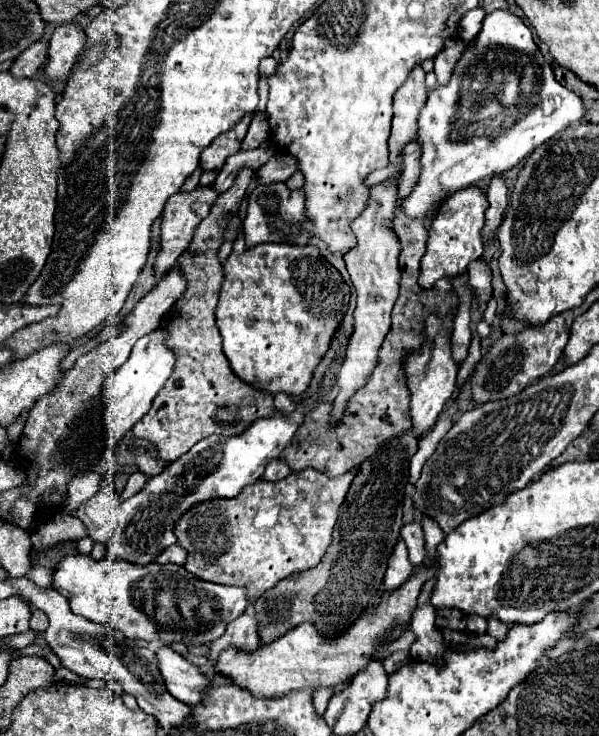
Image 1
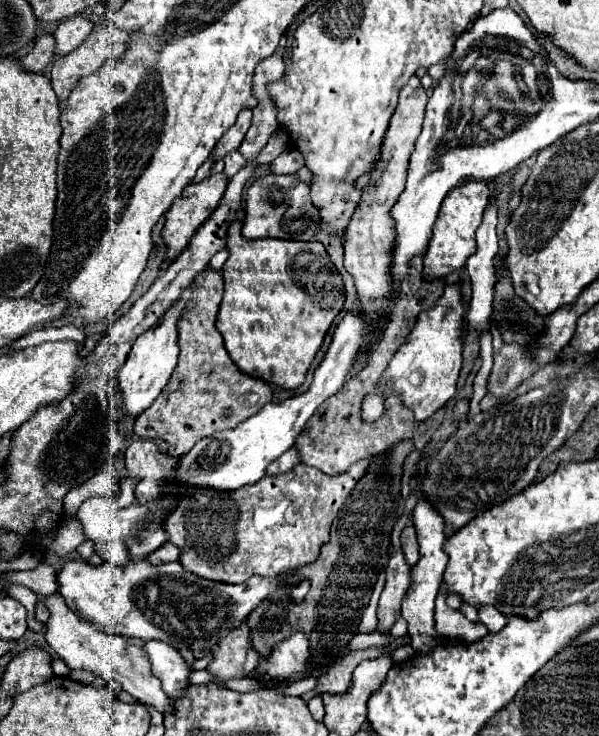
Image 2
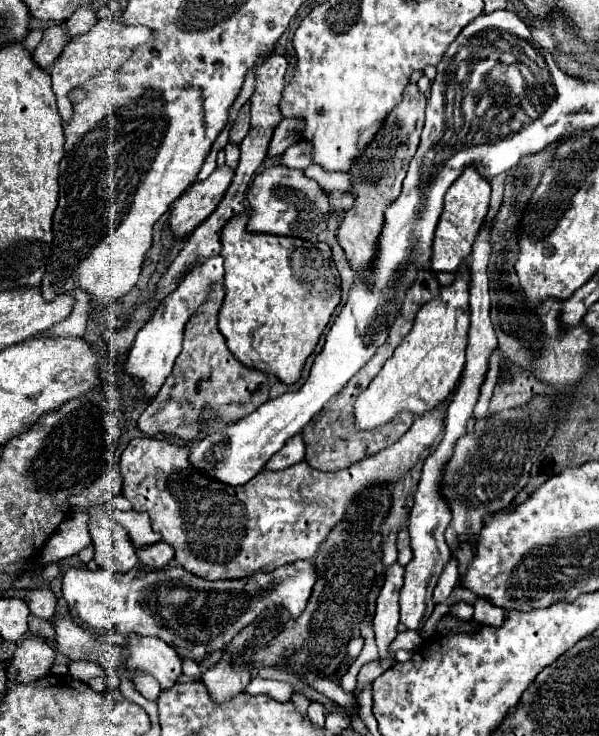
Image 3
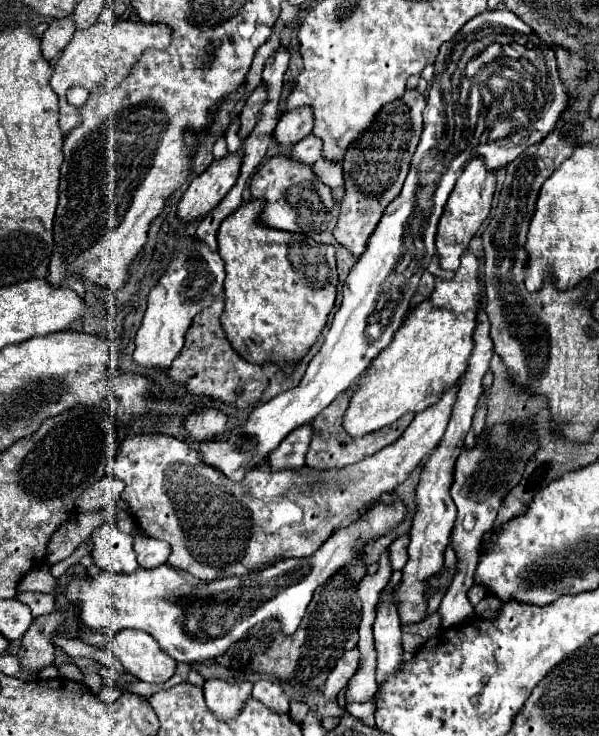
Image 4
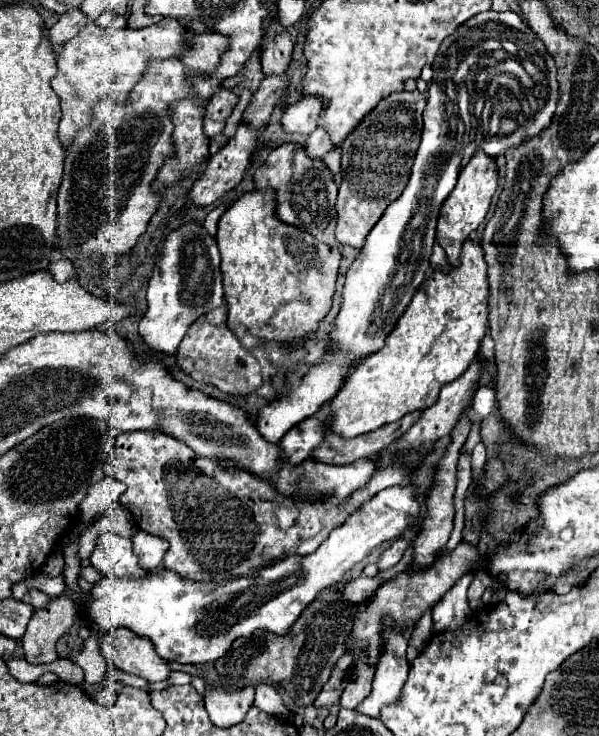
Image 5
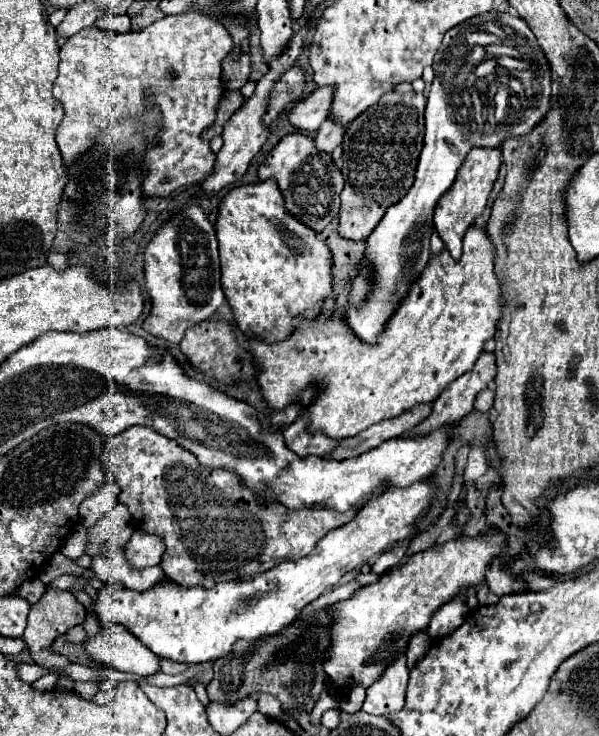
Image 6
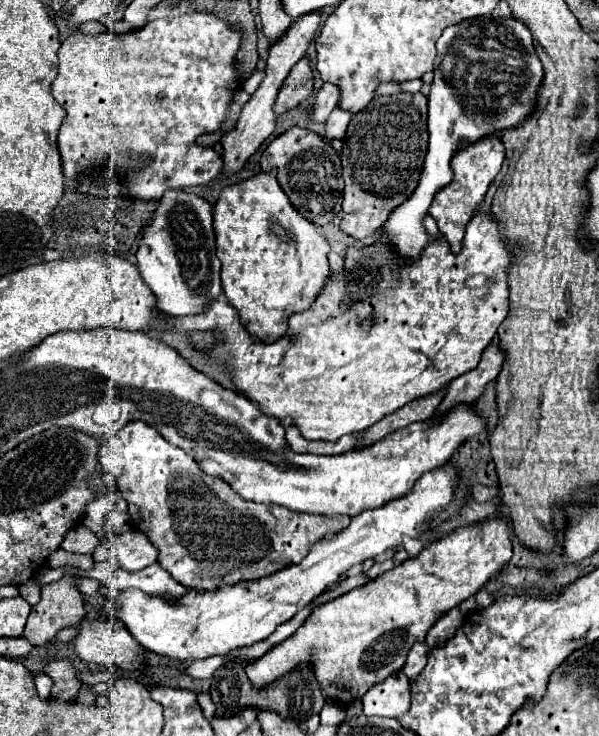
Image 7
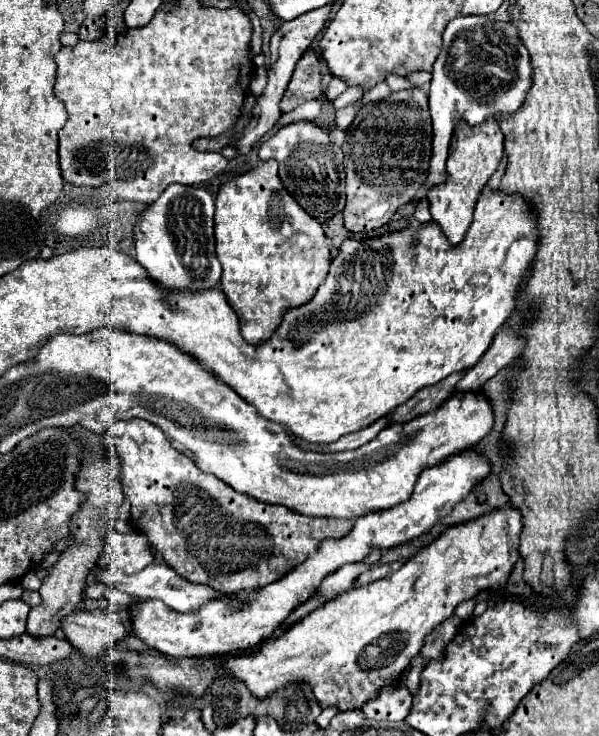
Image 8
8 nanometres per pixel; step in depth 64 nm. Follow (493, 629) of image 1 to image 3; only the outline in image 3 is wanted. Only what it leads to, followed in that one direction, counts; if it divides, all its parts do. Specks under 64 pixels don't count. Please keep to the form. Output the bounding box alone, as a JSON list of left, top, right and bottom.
[474,600,504,626]

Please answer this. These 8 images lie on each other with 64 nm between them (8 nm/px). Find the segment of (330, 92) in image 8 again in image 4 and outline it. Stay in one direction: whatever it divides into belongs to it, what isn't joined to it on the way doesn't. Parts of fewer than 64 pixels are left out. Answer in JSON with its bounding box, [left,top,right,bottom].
[274,108,312,144]

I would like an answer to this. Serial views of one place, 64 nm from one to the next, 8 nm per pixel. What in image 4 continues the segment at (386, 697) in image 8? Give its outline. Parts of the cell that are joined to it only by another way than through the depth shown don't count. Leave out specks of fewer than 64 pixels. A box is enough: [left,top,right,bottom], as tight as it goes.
[345,570,402,720]

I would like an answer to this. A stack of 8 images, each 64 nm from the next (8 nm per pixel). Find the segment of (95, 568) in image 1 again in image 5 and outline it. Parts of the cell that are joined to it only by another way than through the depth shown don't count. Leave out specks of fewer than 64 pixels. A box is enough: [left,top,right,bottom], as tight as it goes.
[84,486,420,664]

